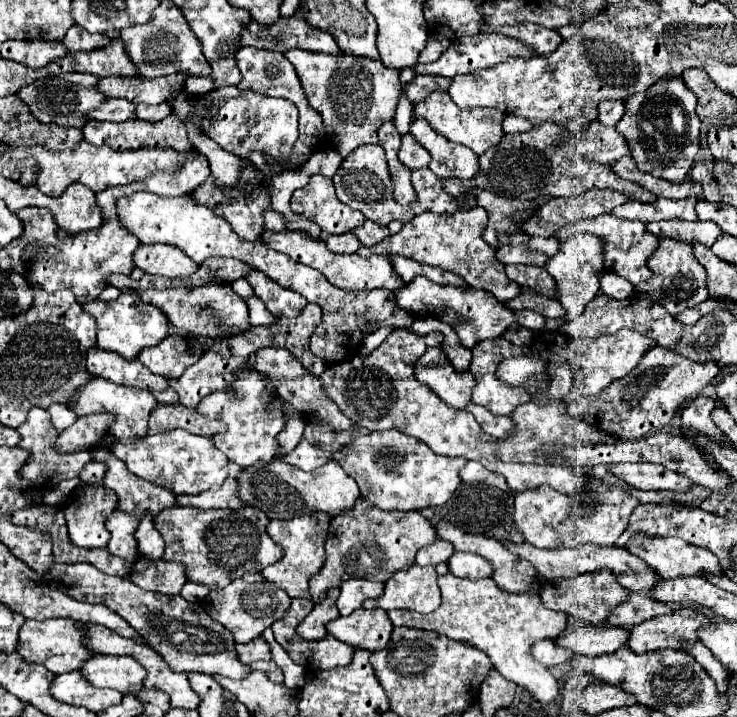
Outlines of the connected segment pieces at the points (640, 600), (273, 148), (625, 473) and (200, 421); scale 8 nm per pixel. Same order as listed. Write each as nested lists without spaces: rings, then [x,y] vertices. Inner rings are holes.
[[[630,592],[630,600],[626,604],[620,604],[620,608],[614,608],[614,612],[610,612],[610,624],[612,626],[620,626],[620,628],[630,628],[636,626],[638,622],[646,622],[658,614],[672,614],[672,606],[666,604],[658,604],[654,600],[650,600],[650,596],[642,596],[642,594],[634,594]]]
[[[224,86],[206,96],[212,102],[210,112],[212,118],[202,120],[204,132],[224,150],[238,154],[250,162],[254,162],[264,172],[282,172],[282,166],[270,168],[264,160],[264,154],[274,160],[286,160],[290,150],[298,138],[298,108],[284,98],[268,98],[256,92],[242,92],[236,86]]]
[[[636,462],[636,464],[610,464],[610,472],[622,482],[640,490],[678,490],[686,492],[692,482],[676,472],[662,468],[660,464]]]
[[[156,406],[156,410],[150,414],[150,434],[158,434],[158,432],[168,432],[168,430],[176,430],[182,428],[186,432],[198,434],[198,436],[206,436],[212,438],[218,432],[226,430],[226,424],[220,420],[210,420],[204,418],[202,414],[198,414],[194,408],[186,408],[186,406]]]

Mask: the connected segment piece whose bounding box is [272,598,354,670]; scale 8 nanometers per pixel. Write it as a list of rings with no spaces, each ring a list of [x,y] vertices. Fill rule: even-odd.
[[[294,598],[284,618],[272,624],[276,642],[290,654],[290,658],[296,664],[302,664],[310,670],[332,670],[338,666],[348,666],[354,656],[354,648],[350,648],[348,644],[336,640],[334,636],[326,636],[318,642],[306,642],[296,634],[296,626],[300,624],[300,618],[306,616],[306,604],[302,602],[310,602],[310,600]]]

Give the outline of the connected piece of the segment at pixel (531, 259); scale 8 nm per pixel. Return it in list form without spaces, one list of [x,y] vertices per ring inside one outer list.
[[[518,232],[514,236],[502,236],[502,248],[498,250],[496,258],[502,264],[534,264],[534,266],[544,266],[546,264],[546,256],[538,254],[538,252],[526,252],[526,244],[528,244],[530,236],[526,236],[524,232]]]

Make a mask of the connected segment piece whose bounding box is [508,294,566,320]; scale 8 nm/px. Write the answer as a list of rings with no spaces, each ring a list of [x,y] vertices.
[[[520,294],[516,296],[514,300],[510,300],[508,308],[512,310],[534,310],[534,312],[540,312],[544,318],[554,318],[554,320],[560,320],[566,316],[562,304],[554,298],[546,298],[546,296],[526,296],[526,294]]]

